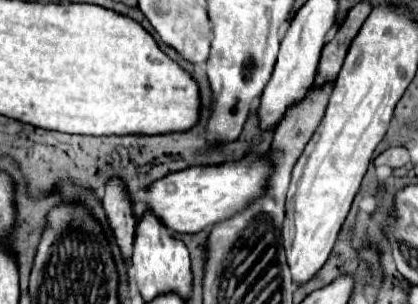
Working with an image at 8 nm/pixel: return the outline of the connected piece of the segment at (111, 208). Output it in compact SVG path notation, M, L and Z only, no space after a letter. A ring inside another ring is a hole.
M109 180L103 196L103 208L109 222L109 228L115 236L115 242L121 250L121 256L129 268L131 262L131 246L135 238L135 218L131 212L131 198L123 190L121 180Z

